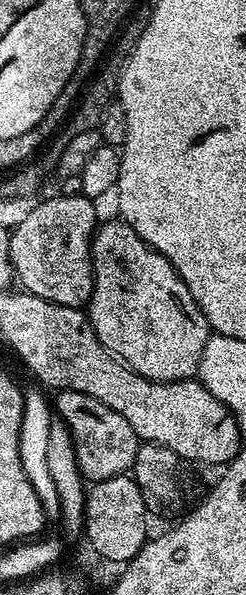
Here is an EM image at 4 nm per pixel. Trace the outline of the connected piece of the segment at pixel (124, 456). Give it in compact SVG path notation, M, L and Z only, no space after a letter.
M56 391L54 411L62 422L68 426L68 435L72 438L72 451L76 454L76 463L82 474L92 483L101 483L115 475L131 472L132 462L140 448L141 439L130 429L130 421L114 413L110 405L94 401L86 393L77 391Z

